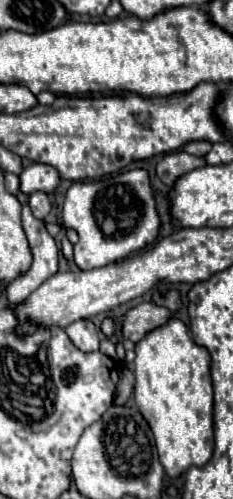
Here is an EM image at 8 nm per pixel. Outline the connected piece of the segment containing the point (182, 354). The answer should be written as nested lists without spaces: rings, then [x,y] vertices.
[[[170,318],[164,326],[150,330],[140,342],[136,342],[134,378],[136,406],[154,432],[156,448],[166,474],[176,478],[190,466],[204,466],[214,450],[208,350],[192,340],[182,320]]]

